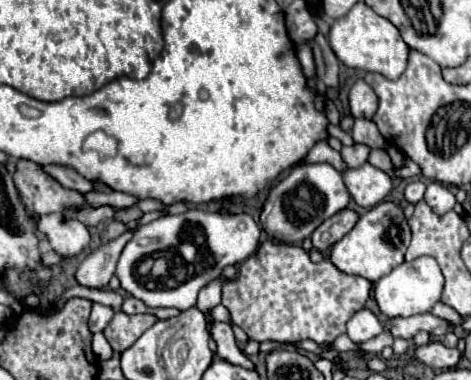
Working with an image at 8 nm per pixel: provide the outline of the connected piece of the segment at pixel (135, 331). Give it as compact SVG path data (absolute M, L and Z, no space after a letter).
M117 312L111 320L109 328L105 330L105 336L113 350L127 350L147 328L151 328L157 322L153 314L133 314L127 316L125 312Z

